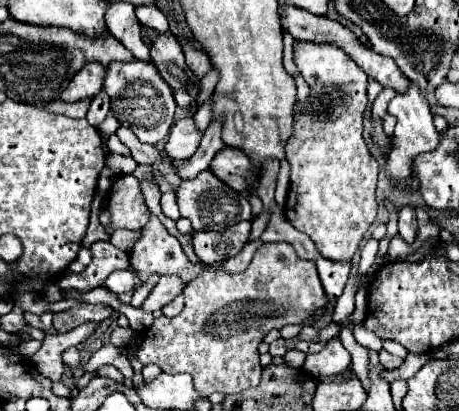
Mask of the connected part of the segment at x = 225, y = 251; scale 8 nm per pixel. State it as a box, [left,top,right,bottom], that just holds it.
[193,220,251,264]

